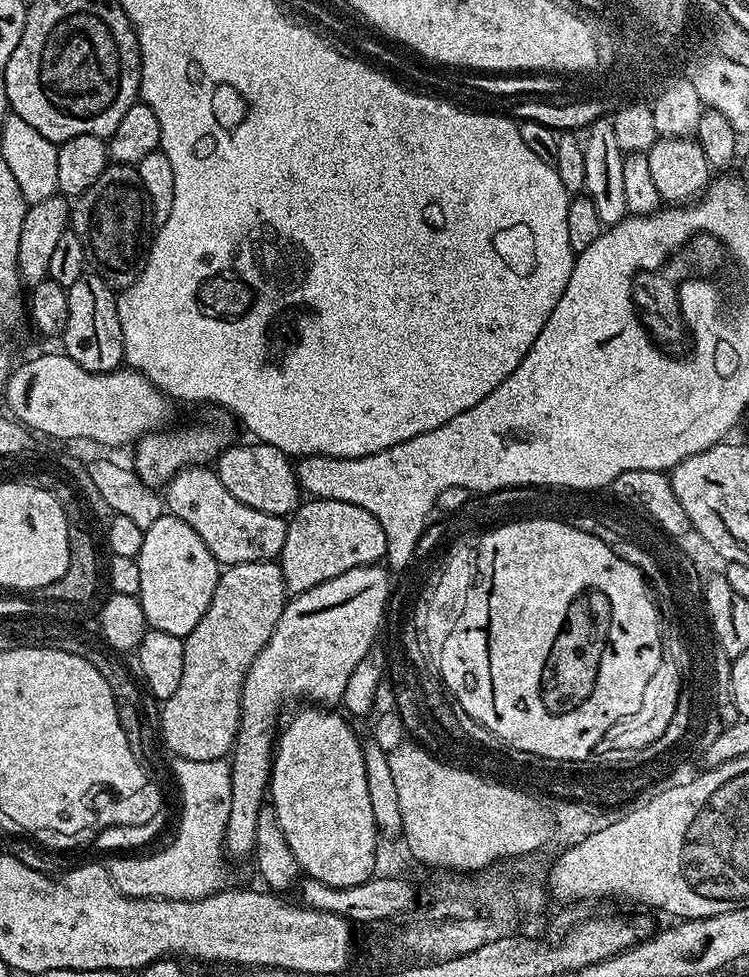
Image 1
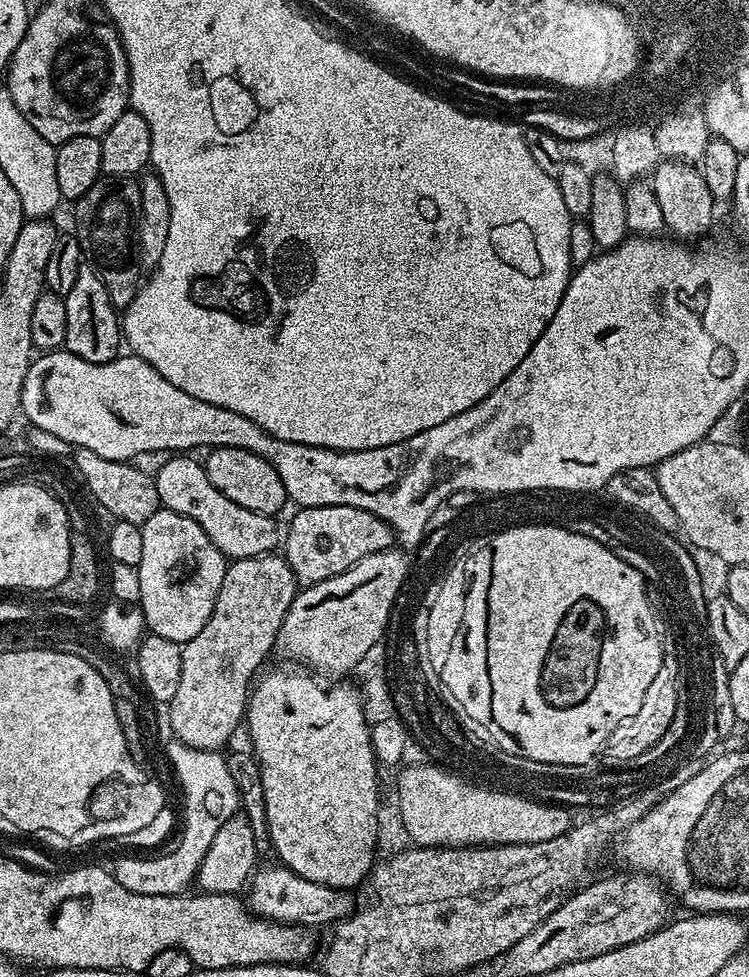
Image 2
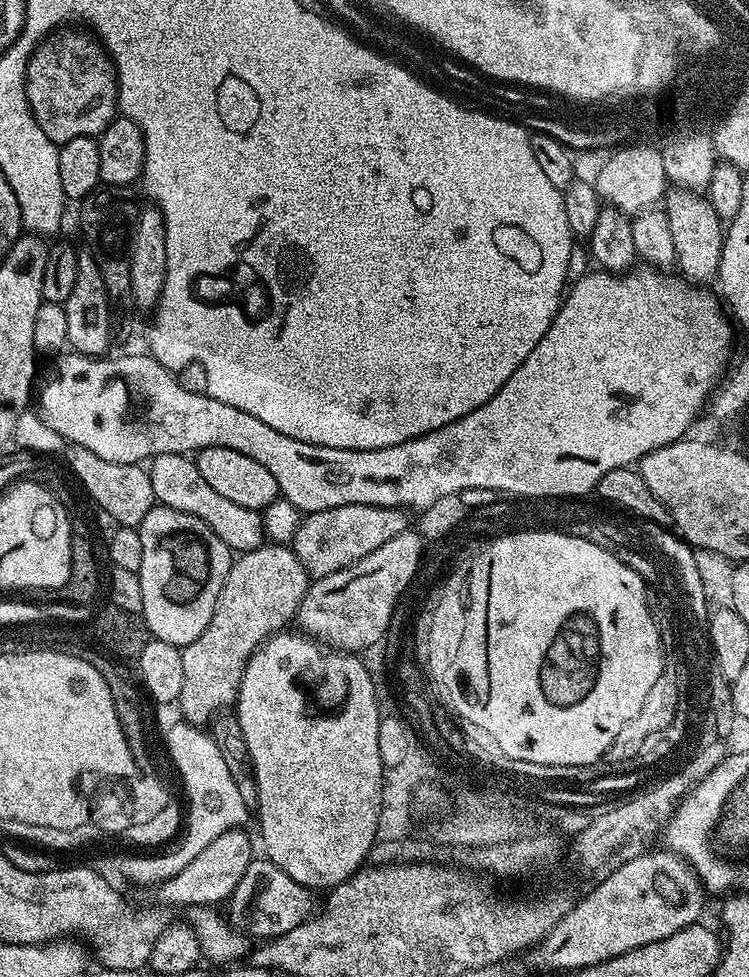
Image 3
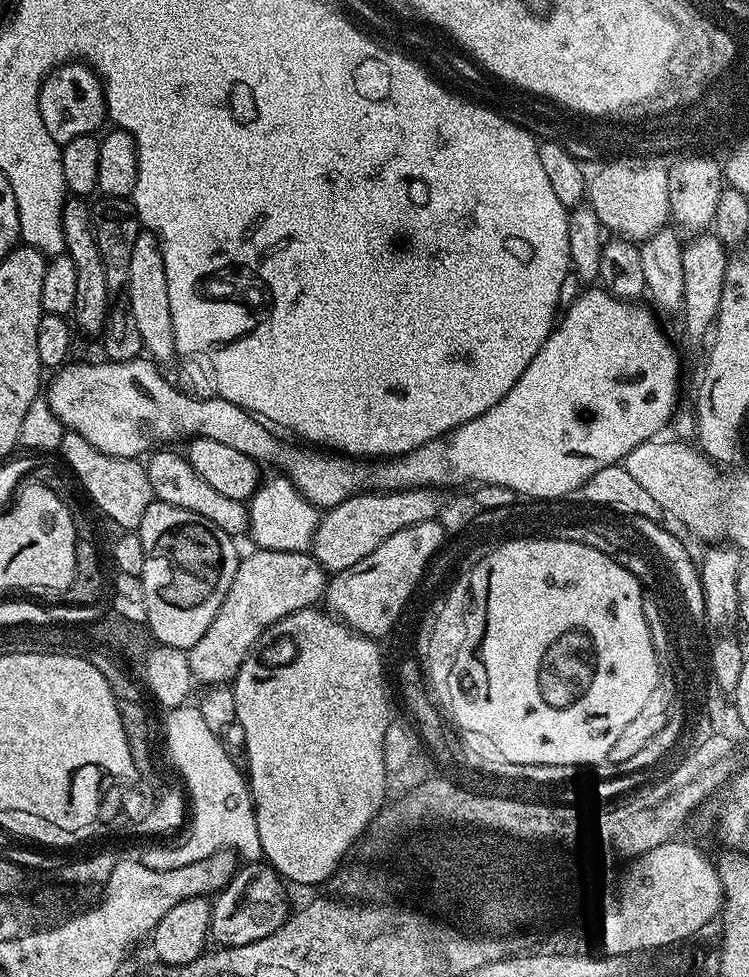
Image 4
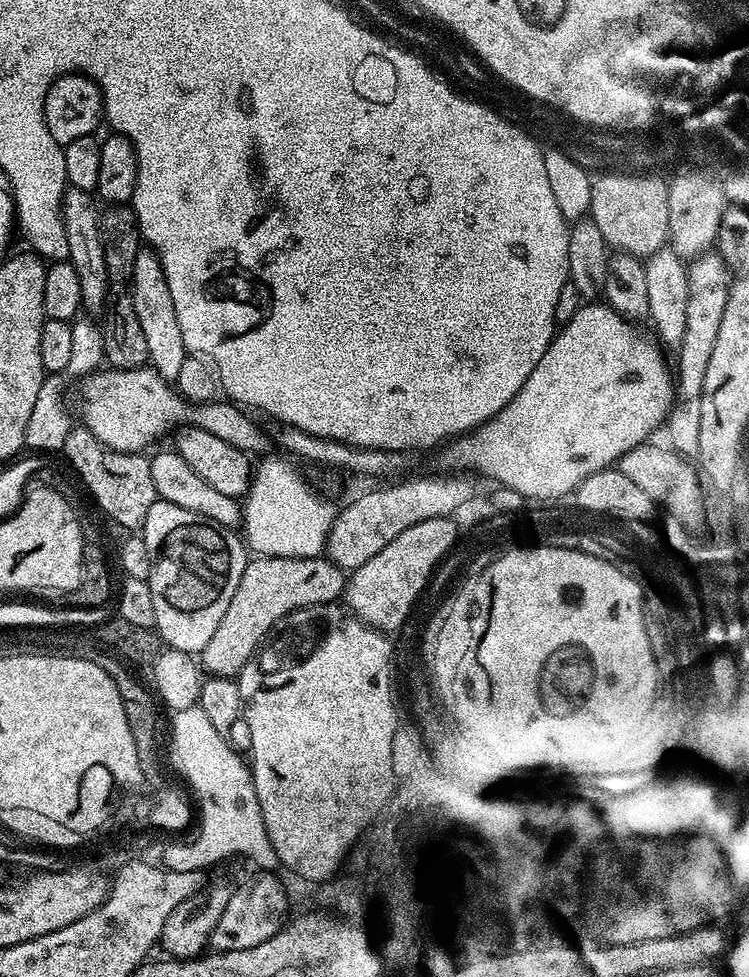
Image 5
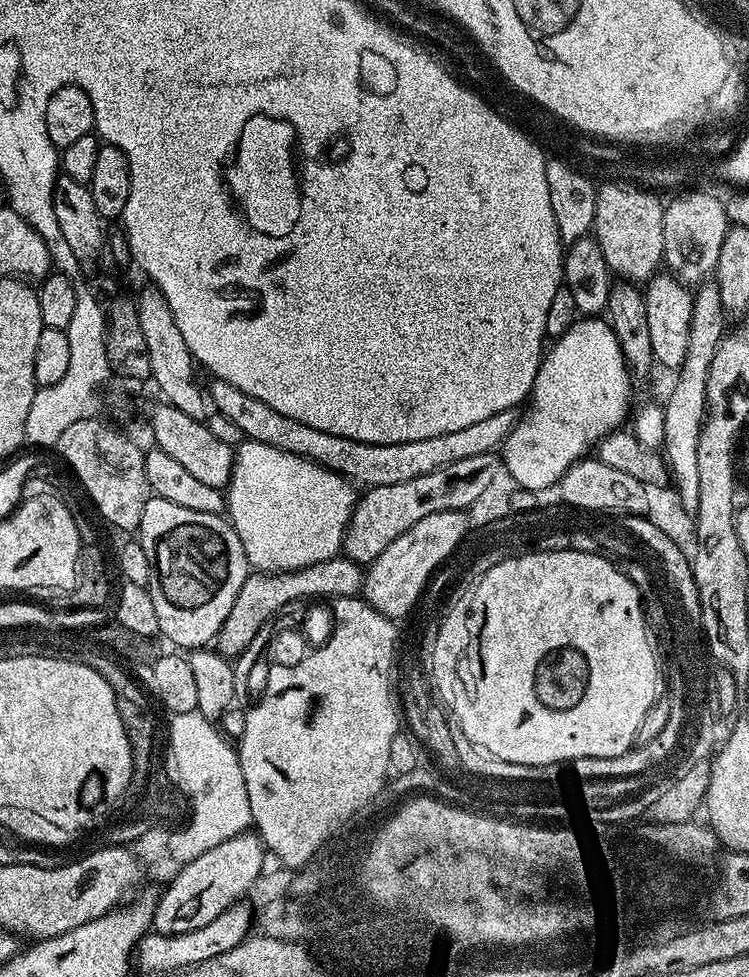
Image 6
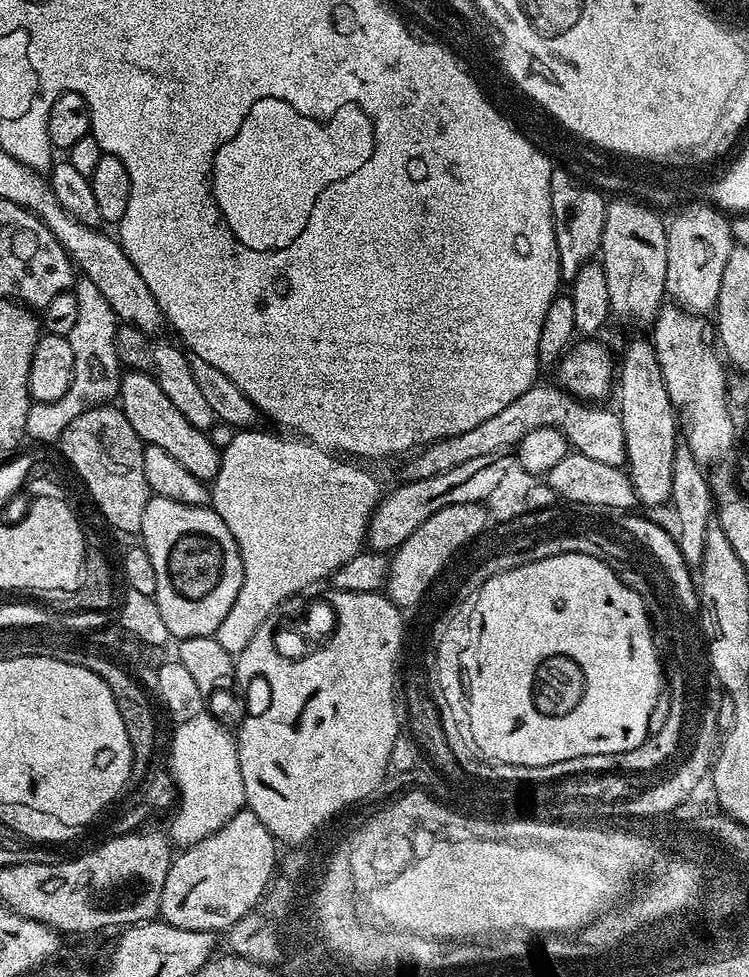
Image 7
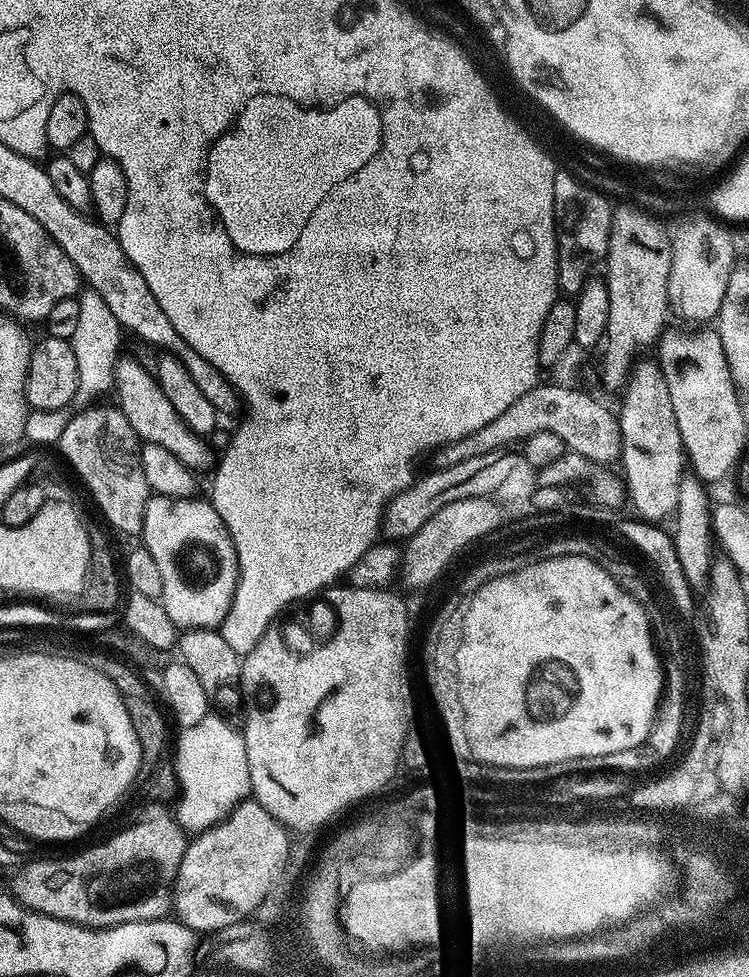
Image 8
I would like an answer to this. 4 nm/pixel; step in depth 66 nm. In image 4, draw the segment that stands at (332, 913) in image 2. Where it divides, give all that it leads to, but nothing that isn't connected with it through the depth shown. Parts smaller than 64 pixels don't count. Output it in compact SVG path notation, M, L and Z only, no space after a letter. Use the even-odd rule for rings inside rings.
M261 862L248 864L245 868L243 865L232 877L227 888L221 888L211 901L211 939L217 940L220 948L233 948L258 942L258 938L266 938L266 934L274 934L274 930L281 928L290 915L288 896L284 893L284 887L285 881L271 864Z

